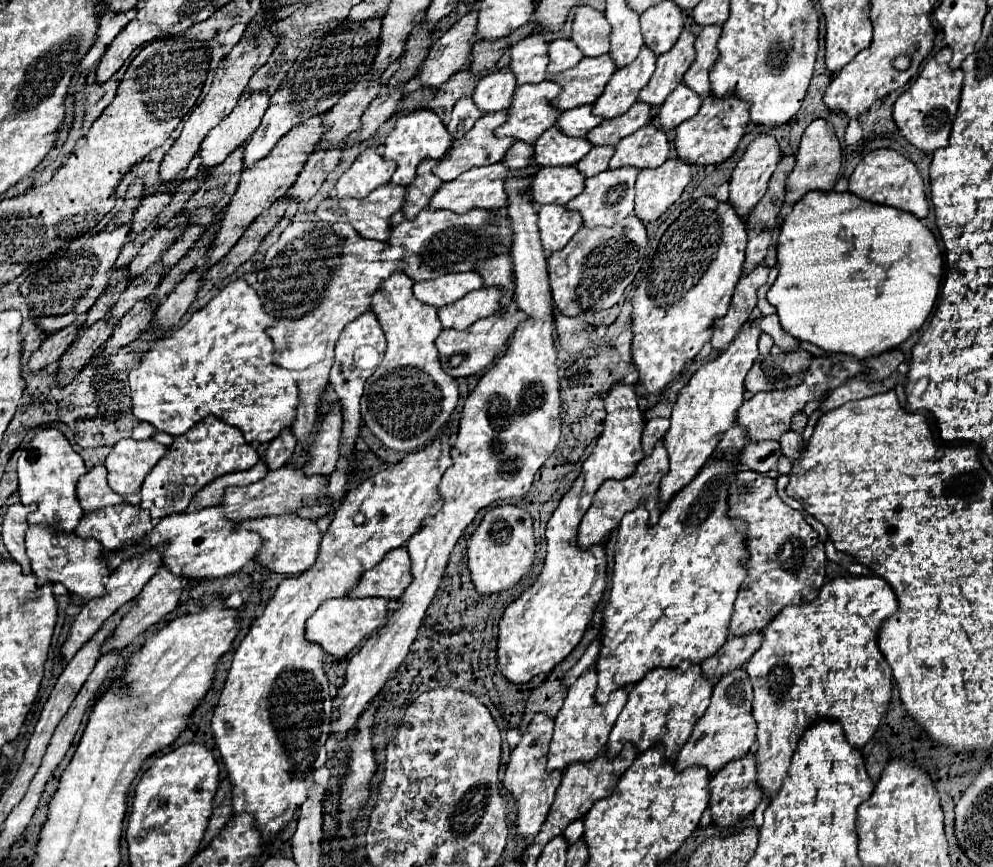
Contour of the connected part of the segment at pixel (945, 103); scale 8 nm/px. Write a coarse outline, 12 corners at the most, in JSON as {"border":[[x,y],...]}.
{"border":[[935,53],[899,95],[893,121],[917,149],[947,145],[963,71]]}

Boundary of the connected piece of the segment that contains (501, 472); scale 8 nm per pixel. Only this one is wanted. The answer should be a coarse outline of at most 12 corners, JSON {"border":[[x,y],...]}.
{"border":[[509,183],[529,315],[465,399],[443,507],[401,609],[349,659],[335,747],[397,671],[477,511],[523,497],[561,437],[537,213]]}

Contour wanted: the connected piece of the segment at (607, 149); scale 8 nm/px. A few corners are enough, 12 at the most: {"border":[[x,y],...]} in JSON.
{"border":[[613,145],[591,147],[577,163],[585,177],[609,167]]}

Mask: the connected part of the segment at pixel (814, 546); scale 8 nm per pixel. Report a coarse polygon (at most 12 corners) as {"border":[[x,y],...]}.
{"border":[[741,471],[729,515],[747,521],[749,575],[729,631],[809,603],[825,581],[819,533]]}

